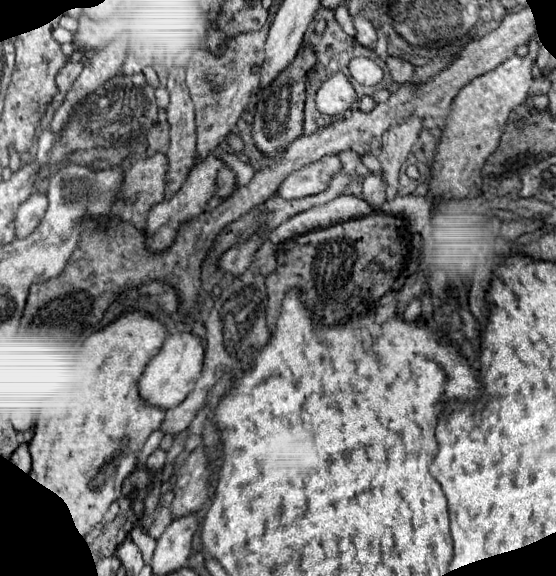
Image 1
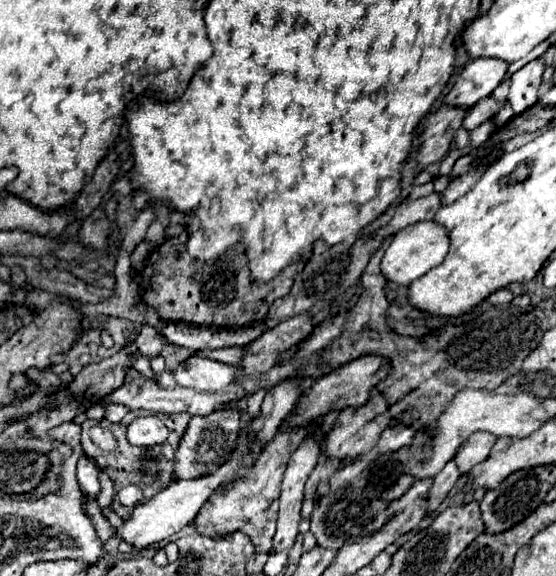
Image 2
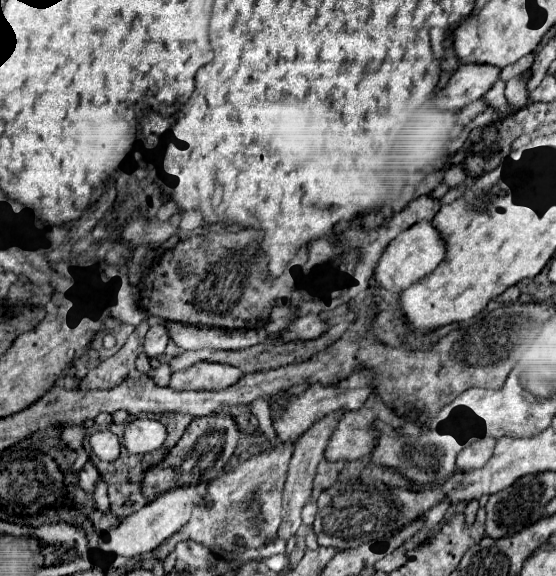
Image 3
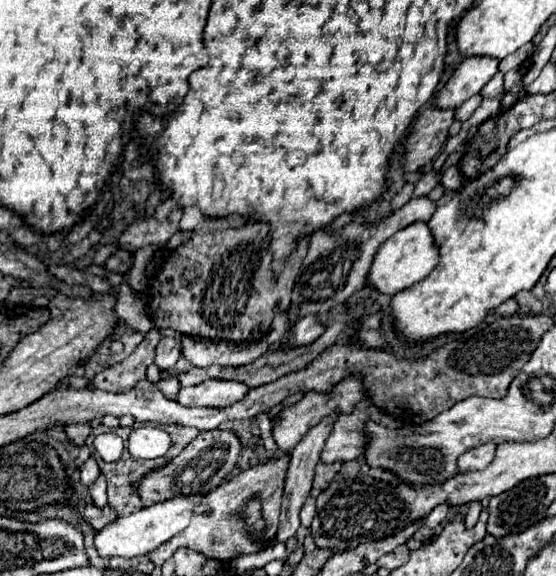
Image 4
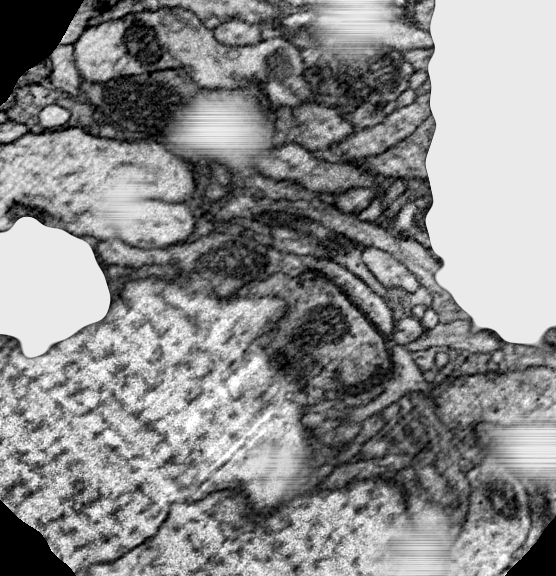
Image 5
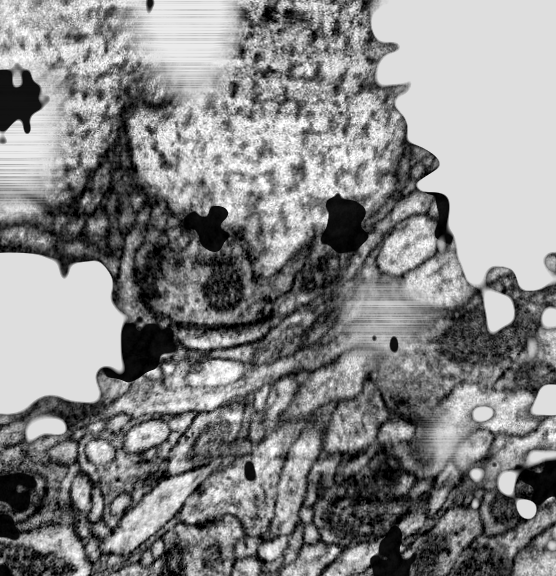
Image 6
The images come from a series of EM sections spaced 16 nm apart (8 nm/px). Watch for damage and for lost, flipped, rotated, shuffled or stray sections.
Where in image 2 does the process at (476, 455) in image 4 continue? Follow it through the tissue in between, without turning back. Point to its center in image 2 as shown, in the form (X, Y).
(477, 449)

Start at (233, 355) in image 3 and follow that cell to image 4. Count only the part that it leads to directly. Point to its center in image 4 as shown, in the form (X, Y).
(272, 366)

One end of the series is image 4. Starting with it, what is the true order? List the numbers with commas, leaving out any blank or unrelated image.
4, 3, 1, 5, 6, 2

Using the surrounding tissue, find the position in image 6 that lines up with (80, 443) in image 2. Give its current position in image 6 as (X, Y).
(75, 462)

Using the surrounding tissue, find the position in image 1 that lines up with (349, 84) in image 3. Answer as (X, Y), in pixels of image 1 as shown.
(290, 495)

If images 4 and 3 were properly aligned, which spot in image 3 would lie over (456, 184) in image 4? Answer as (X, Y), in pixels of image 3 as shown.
(459, 184)

